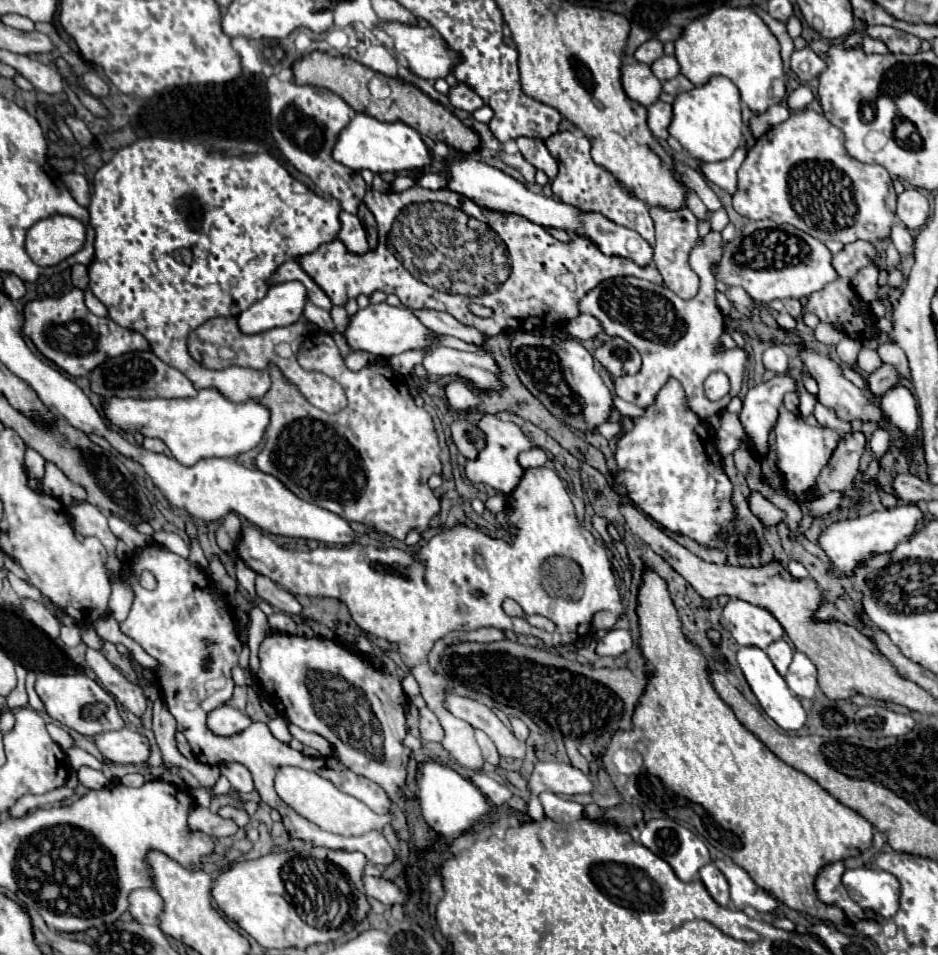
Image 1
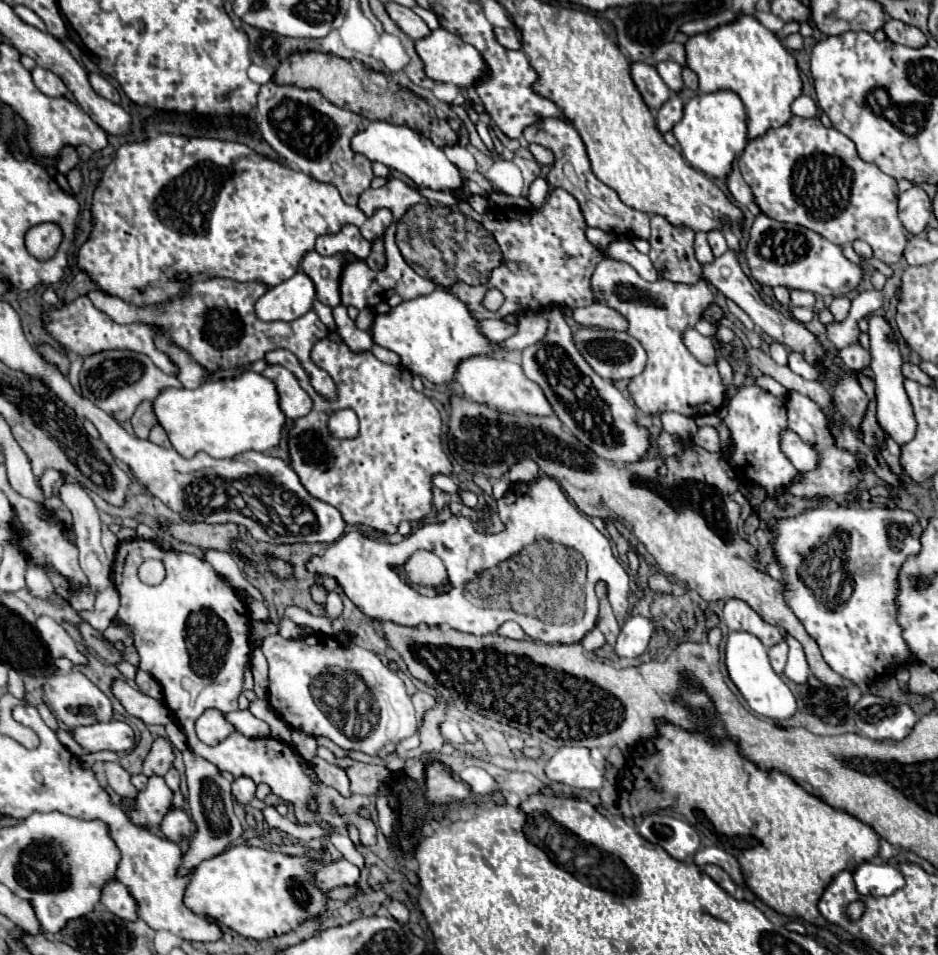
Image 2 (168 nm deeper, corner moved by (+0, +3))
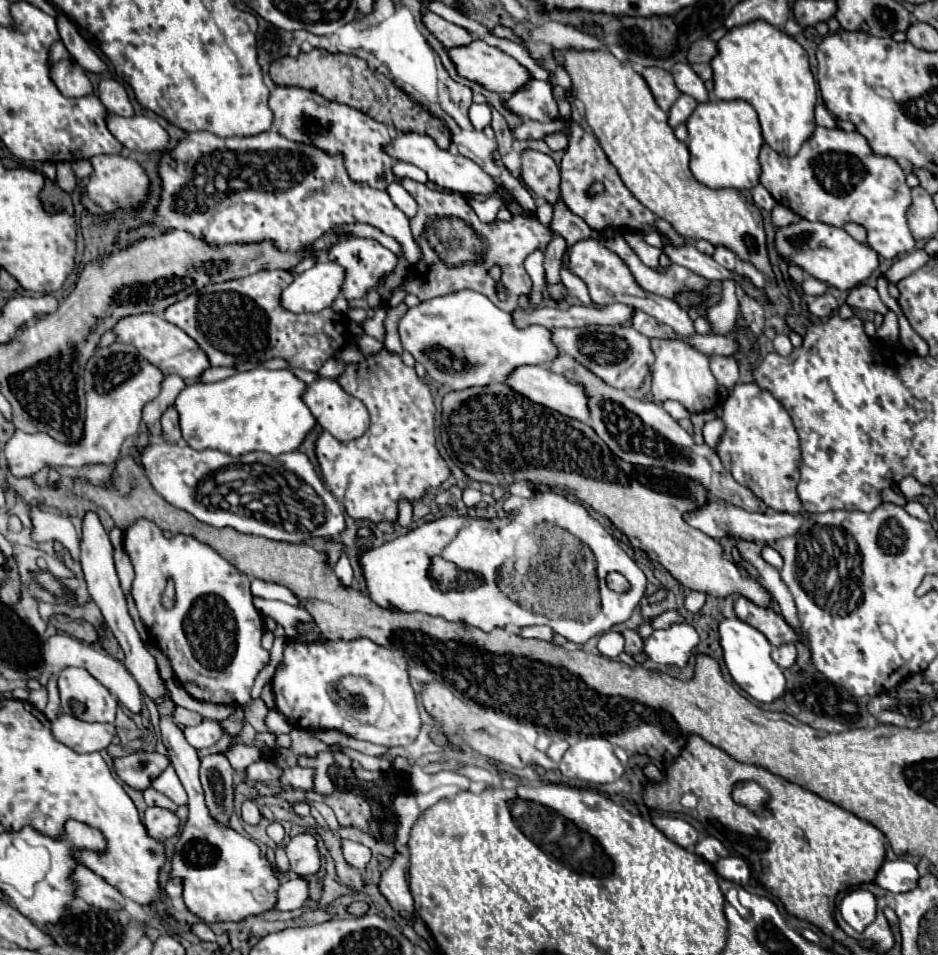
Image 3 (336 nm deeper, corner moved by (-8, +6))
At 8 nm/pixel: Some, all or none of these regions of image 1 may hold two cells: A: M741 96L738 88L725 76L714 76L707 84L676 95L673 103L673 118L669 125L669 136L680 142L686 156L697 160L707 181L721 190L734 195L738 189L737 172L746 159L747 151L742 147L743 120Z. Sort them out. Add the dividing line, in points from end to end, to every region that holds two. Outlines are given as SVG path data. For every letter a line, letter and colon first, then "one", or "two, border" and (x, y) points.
A: two, border (741, 146), (726, 159), (702, 162), (700, 164)

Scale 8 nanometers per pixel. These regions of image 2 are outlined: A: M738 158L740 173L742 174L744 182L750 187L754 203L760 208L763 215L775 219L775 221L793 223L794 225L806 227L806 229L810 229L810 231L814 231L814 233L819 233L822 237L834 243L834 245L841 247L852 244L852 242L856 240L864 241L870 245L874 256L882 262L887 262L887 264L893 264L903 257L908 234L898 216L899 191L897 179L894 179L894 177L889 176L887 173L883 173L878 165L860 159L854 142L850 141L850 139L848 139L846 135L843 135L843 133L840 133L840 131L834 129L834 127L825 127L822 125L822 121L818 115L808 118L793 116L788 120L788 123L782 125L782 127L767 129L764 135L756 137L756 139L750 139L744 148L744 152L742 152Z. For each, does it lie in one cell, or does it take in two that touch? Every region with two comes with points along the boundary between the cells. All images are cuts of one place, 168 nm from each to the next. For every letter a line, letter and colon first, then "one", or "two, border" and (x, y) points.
A: one

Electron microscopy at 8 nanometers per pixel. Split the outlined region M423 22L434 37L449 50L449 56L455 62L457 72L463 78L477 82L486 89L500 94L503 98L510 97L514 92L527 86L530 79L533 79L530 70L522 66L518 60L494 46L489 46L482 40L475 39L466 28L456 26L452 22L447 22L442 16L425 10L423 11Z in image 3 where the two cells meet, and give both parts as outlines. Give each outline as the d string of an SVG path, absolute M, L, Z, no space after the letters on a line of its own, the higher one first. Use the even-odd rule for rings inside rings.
M424 10L423 22L434 34L434 37L449 51L451 48L457 48L458 46L468 46L475 40L466 28L447 22L442 16L438 16L434 12Z
M475 39L468 46L458 46L449 51L451 60L455 62L457 72L468 80L477 82L490 91L500 94L503 98L510 97L511 94L524 88L533 79L528 68L525 68L512 56L508 56L502 50L489 46L486 42Z

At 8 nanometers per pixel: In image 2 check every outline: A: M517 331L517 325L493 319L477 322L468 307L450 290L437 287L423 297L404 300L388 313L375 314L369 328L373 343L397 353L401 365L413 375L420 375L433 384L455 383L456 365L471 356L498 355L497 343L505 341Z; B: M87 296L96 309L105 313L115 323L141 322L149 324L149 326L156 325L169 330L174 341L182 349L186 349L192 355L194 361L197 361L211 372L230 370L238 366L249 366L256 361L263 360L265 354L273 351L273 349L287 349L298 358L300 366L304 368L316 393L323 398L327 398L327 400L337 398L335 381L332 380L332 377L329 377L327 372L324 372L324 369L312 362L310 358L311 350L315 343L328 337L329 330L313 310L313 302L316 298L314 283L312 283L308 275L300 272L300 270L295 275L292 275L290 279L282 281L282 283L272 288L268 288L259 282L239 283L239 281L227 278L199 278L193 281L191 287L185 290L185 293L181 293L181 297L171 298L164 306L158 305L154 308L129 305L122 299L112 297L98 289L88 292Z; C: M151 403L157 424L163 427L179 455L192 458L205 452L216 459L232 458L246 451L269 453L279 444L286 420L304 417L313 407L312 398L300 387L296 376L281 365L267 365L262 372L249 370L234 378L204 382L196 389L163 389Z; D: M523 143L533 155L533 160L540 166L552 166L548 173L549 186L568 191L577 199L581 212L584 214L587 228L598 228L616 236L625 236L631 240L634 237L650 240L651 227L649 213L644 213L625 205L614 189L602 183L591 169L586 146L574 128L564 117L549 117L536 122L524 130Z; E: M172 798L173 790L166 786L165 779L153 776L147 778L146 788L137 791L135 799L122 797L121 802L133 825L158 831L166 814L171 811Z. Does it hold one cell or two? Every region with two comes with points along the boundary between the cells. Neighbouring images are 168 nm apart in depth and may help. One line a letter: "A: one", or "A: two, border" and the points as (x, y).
A: two, border (478, 322), (478, 330), (496, 344)
B: two, border (269, 288), (253, 304), (255, 314), (262, 320), (294, 320), (308, 310), (312, 310)
C: two, border (259, 374), (273, 382), (278, 394), (278, 406), (287, 418)
D: two, border (527, 144), (535, 142), (545, 146), (553, 154), (554, 160), (552, 165)
E: one

